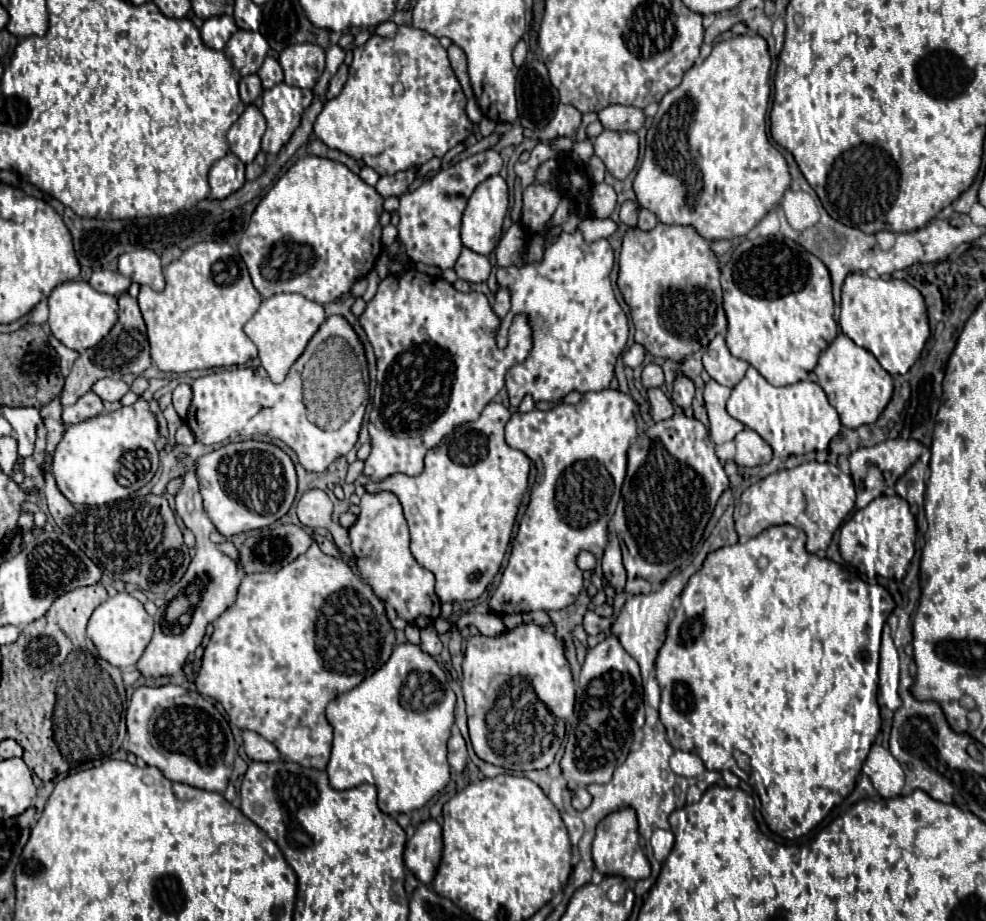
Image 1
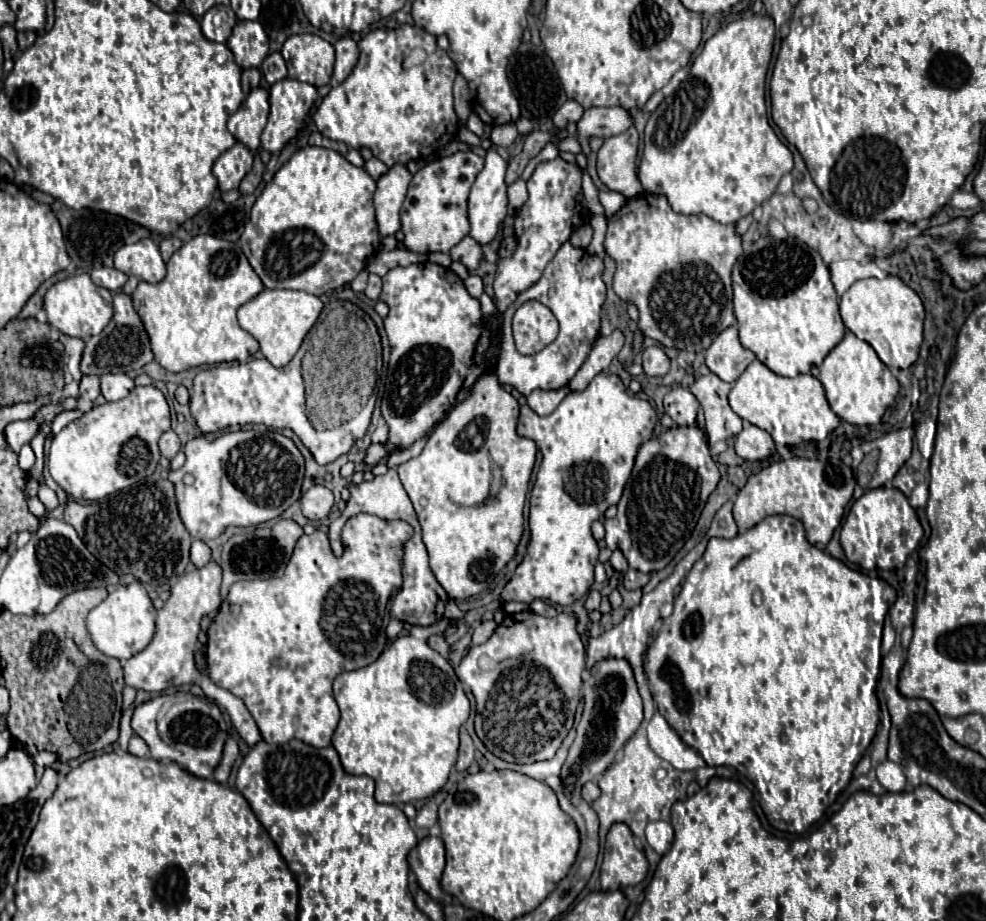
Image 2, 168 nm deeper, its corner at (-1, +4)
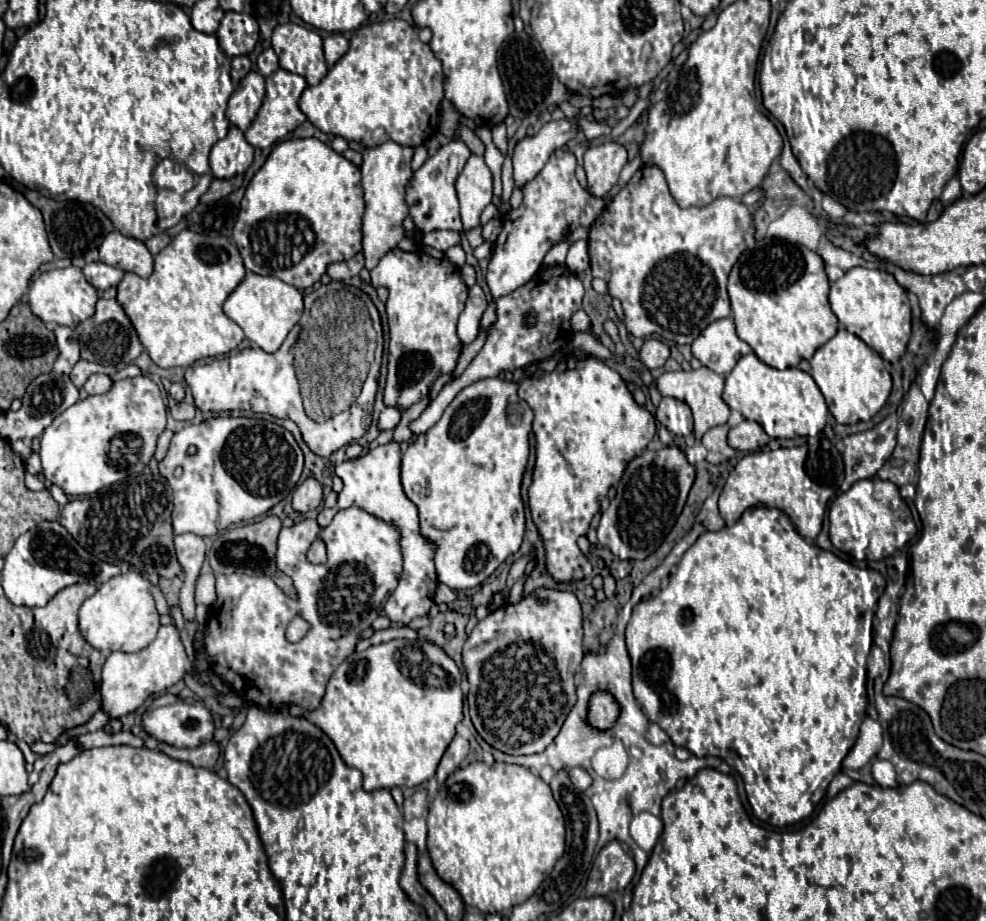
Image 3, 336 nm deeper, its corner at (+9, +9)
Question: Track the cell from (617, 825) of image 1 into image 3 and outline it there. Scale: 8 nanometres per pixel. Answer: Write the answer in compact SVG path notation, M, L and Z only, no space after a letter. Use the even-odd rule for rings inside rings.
M619 841L607 843L593 861L585 891L589 897L623 891L635 873L635 861L627 855Z

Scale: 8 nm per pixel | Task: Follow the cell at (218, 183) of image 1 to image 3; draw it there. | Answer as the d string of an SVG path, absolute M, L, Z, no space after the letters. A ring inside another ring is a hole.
M231 125L227 137L217 141L211 149L209 165L213 175L219 179L231 179L235 175L245 173L251 163L253 163L253 147L247 143L241 129Z

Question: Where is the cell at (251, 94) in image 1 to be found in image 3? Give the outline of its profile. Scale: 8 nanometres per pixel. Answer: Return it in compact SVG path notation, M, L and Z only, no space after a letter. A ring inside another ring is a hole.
M239 55L231 63L231 79L233 83L239 83L247 73L251 71L251 61L245 55Z

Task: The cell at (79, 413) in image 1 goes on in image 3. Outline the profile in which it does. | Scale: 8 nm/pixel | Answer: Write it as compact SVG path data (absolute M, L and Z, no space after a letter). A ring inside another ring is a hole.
M79 359L75 363L73 371L71 371L71 381L75 383L77 389L81 389L85 385L85 381L87 381L89 375L93 375L93 373L107 373L107 375L111 375L115 371L117 371L115 367L105 367L105 365L99 365L99 363L91 363L91 361Z

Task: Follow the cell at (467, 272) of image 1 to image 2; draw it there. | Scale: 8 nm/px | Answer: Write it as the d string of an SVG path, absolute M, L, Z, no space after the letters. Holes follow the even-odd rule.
M467 236L465 240L461 240L457 246L451 248L451 258L461 262L469 272L475 270L479 266L479 262L483 260L483 248L471 238Z

